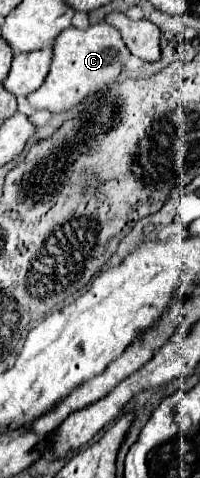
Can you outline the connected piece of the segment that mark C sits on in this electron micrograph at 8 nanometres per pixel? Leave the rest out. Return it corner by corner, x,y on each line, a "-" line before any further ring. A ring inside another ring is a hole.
105,21
89,25
87,29
69,27
55,39
49,75
35,93
27,95
27,101
35,109
47,109
51,113
69,111
85,101
89,95
103,91
107,85
111,85
121,73
129,55
131,53
127,51
127,45
123,45
119,31
115,31
115,27

